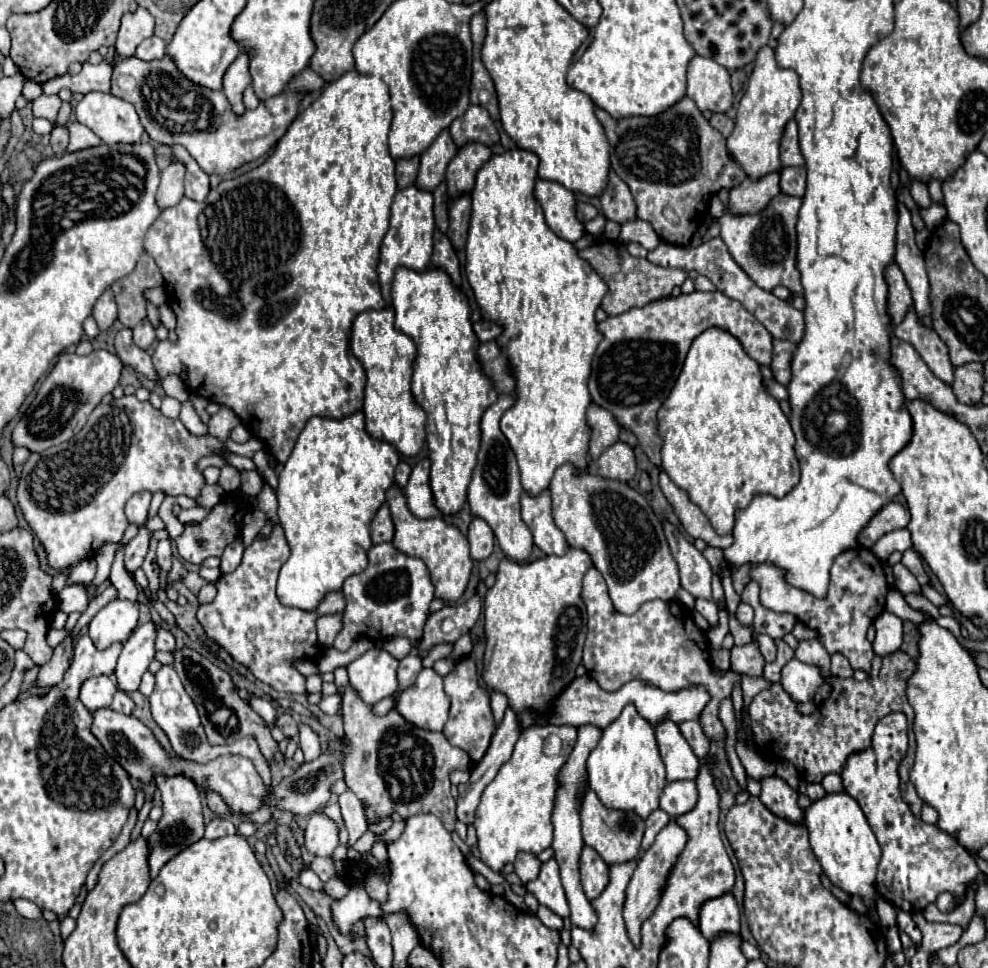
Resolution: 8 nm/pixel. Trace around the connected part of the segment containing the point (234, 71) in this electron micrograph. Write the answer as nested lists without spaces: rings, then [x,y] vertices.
[[[243,51],[233,61],[233,65],[227,69],[227,73],[223,77],[223,93],[227,95],[227,99],[233,105],[233,111],[237,115],[241,115],[245,111],[245,105],[241,99],[243,99],[245,87],[251,85],[251,75],[247,71],[247,59],[249,59],[249,55]]]

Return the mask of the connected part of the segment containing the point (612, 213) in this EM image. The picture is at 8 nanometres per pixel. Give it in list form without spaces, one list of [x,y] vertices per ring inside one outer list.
[[[615,171],[609,173],[609,185],[601,195],[601,209],[607,219],[619,225],[637,219],[637,213],[635,213],[637,205],[633,201],[633,195],[629,187],[615,175]]]

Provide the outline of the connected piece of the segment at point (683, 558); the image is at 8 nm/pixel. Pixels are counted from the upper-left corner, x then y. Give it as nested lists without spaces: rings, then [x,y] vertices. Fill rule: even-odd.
[[[665,521],[663,529],[665,529],[665,537],[669,541],[671,553],[679,565],[681,587],[685,587],[693,597],[713,601],[713,595],[711,595],[713,569],[707,563],[707,559],[701,555],[701,551],[697,551],[693,547],[693,543],[685,541],[685,537],[675,527],[671,527],[671,523]]]

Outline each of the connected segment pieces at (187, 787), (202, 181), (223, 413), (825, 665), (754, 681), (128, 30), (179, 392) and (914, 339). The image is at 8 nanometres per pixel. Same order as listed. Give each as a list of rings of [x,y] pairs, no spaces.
[[[175,775],[175,779],[157,779],[157,787],[161,791],[161,801],[163,801],[163,815],[157,823],[157,829],[147,837],[149,845],[149,875],[151,879],[157,877],[161,867],[173,859],[179,851],[187,849],[195,841],[203,837],[203,813],[201,813],[201,801],[199,801],[199,791],[197,787],[189,781],[183,779],[183,775]]]
[[[185,148],[175,153],[175,157],[185,165],[185,197],[203,201],[209,193],[209,175],[201,171],[201,167],[193,161]]]
[[[221,407],[217,415],[213,415],[207,423],[209,427],[209,433],[213,437],[219,437],[221,441],[227,441],[229,439],[229,433],[239,425],[239,417],[229,409],[229,407]]]
[[[817,639],[801,641],[799,647],[795,649],[795,657],[797,657],[801,663],[819,667],[821,673],[825,673],[823,677],[829,677],[829,653],[825,651],[825,647],[823,647]]]
[[[741,675],[741,687],[743,691],[743,706],[745,711],[747,711],[749,703],[751,703],[753,697],[755,697],[759,691],[767,689],[767,687],[769,687],[769,683],[767,683],[765,679],[761,679],[761,677]]]
[[[137,7],[133,13],[125,13],[115,43],[117,53],[123,57],[131,57],[135,53],[135,47],[143,39],[153,35],[153,25],[153,15],[143,7]]]
[[[167,375],[163,379],[163,389],[165,389],[165,395],[167,397],[173,397],[177,401],[187,401],[189,399],[189,389],[185,387],[183,379],[179,375]]]
[[[909,309],[907,317],[893,329],[893,335],[911,343],[937,379],[947,385],[953,383],[953,365],[949,361],[947,345],[939,339],[939,335],[935,335],[933,329],[921,325],[915,309]]]

